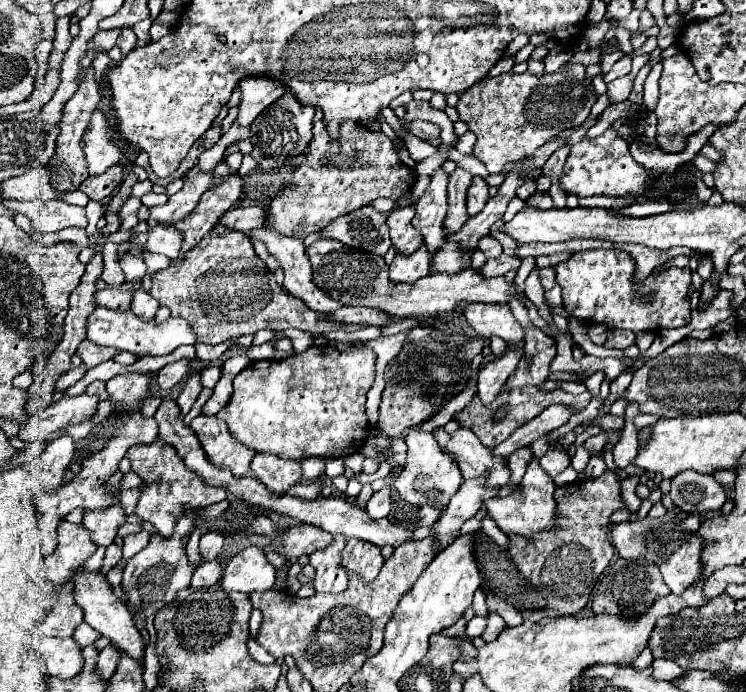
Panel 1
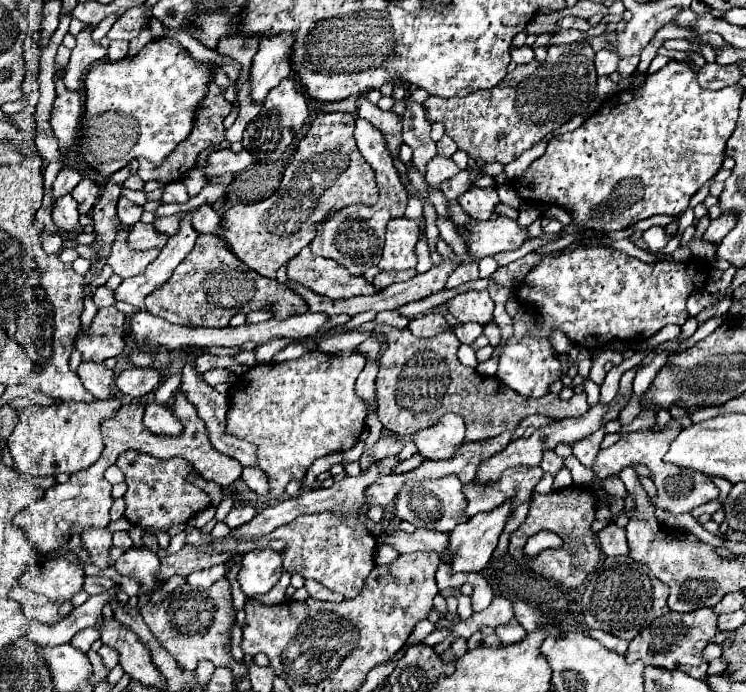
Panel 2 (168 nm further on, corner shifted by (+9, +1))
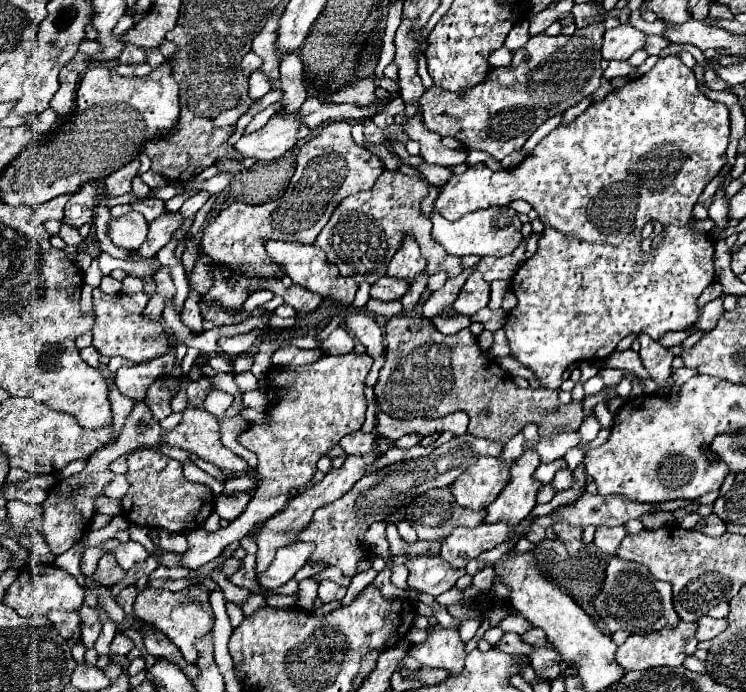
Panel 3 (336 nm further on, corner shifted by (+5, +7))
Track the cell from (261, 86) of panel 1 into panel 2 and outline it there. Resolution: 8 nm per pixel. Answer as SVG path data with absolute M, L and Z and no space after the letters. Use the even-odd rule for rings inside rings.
M288 33L260 39L260 49L252 59L252 77L250 77L254 101L264 101L270 89L274 89L282 79L294 73L292 45L294 39Z

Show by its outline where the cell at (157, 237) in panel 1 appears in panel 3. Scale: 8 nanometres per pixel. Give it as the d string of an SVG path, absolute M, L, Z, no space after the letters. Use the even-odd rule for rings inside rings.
M136 211L110 221L110 239L122 249L138 249L144 243L146 233L148 221Z

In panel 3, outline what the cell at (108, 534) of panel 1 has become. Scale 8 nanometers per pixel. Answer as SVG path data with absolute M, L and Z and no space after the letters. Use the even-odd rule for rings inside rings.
M104 551L104 555L98 561L94 579L104 585L104 587L112 587L116 581L120 581L120 577L124 577L124 571L116 565L114 553L112 551Z

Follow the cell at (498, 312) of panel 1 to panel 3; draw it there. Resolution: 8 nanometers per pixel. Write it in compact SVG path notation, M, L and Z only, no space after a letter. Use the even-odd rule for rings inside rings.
M472 273L466 279L466 285L462 287L458 299L454 301L454 309L462 315L474 315L480 309L484 309L490 301L490 283L482 279L480 273Z

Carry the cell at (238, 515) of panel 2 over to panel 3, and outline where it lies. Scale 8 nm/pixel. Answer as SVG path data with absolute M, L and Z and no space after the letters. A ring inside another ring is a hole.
M234 493L234 495L218 495L216 503L214 503L214 511L226 519L226 521L234 521L236 517L240 517L240 513L244 513L246 505L250 501L248 493Z

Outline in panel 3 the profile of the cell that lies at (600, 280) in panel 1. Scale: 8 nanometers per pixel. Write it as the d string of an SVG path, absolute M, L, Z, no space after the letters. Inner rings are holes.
M670 55L670 57L658 59L658 63L646 75L642 75L638 79L630 79L624 87L614 89L612 93L608 93L600 101L594 101L574 123L570 123L566 127L564 125L556 127L514 169L504 169L504 171L494 173L486 165L478 163L474 167L468 167L468 171L462 175L452 175L452 181L448 181L448 185L444 185L440 189L440 197L436 199L434 209L440 211L440 215L446 217L448 221L458 221L462 215L478 211L478 209L506 207L514 199L524 199L538 211L538 217L544 223L544 235L540 239L540 247L538 247L536 255L526 259L524 265L520 265L520 269L512 277L512 291L518 299L518 305L508 313L508 321L504 325L504 331L508 337L510 355L534 373L534 377L538 379L542 389L560 389L562 373L572 363L584 361L584 359L586 361L590 361L590 359L602 361L604 357L608 357L608 353L612 353L616 349L620 339L624 339L626 335L646 333L658 341L666 331L682 331L682 329L686 329L686 325L696 321L696 299L715 279L714 267L712 267L714 265L714 241L710 241L708 233L690 231L688 225L690 225L692 207L694 207L698 195L718 175L718 171L728 163L726 161L728 137L730 137L730 111L728 111L728 107L724 103L716 103L716 101L708 99L698 89L694 71L688 69L676 55ZM650 221L662 223L668 231L666 231L664 241L652 253L644 253L640 249L640 241L642 241L640 233L642 233L642 227ZM548 225L552 229L556 229L556 233L548 233Z

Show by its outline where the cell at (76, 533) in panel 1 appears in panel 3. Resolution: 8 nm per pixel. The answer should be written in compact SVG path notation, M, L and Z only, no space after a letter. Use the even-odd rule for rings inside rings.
M28 563L26 567L20 569L16 581L8 587L4 603L10 605L14 611L18 611L22 617L46 615L50 609L78 611L84 603L84 589L68 571L64 571L52 563L48 563L48 565Z

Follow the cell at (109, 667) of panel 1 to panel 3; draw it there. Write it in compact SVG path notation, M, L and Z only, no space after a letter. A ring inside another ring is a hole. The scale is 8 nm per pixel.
M116 633L116 637L110 643L110 653L114 653L114 655L126 655L132 649L134 649L134 643L126 635L122 635L122 633Z

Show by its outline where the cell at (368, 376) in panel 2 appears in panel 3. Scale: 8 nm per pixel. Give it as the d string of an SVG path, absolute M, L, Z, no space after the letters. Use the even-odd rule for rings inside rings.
M358 311L358 313L348 313L346 317L346 327L360 339L360 343L366 347L366 353L372 355L376 361L382 351L384 351L384 339L382 339L382 329L378 327L376 319Z

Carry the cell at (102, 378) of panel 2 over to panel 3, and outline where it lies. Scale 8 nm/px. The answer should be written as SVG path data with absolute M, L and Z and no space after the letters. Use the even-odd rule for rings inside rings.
M92 345L90 347L86 347L86 349L82 349L80 351L80 357L90 365L90 367L100 367L100 353L96 353L96 349L92 349Z

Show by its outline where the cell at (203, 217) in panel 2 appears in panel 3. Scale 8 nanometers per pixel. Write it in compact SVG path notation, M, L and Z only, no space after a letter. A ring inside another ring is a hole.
M166 211L166 213L162 213L158 219L154 219L150 223L148 237L140 245L138 253L146 255L146 257L156 255L172 239L172 233L184 225L184 221L186 219L184 219L184 215L180 211Z

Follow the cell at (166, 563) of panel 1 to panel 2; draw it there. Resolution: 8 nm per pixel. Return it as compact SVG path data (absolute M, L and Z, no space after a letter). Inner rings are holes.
M134 547L128 549L114 563L114 567L120 575L142 581L142 591L150 591L158 583L156 571L160 569L160 561L158 561L158 555L146 547L144 549L134 549Z

